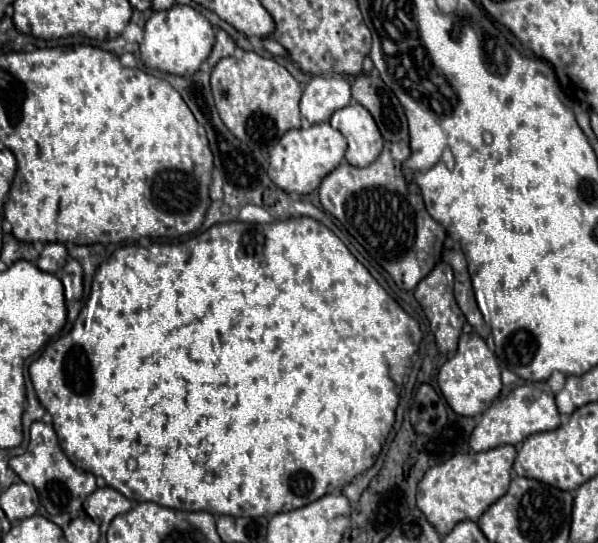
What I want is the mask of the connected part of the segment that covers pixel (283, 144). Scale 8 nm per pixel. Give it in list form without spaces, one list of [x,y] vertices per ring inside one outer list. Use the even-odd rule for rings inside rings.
[[[316,123],[310,127],[290,129],[284,133],[284,137],[274,145],[270,153],[270,179],[284,189],[286,193],[298,193],[306,195],[318,189],[320,181],[340,165],[346,153],[346,141],[344,135],[330,127],[330,123]]]

